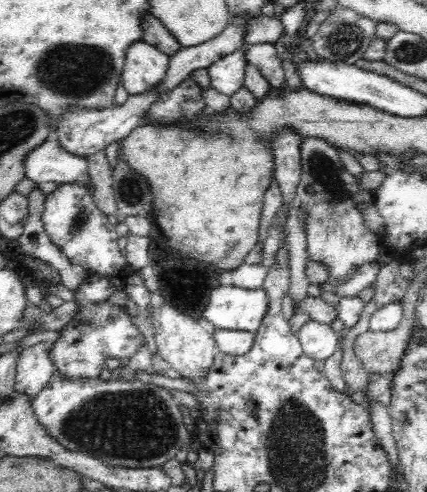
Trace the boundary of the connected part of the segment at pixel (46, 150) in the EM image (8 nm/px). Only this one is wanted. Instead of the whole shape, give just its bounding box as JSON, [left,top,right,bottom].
[24,134,90,186]

